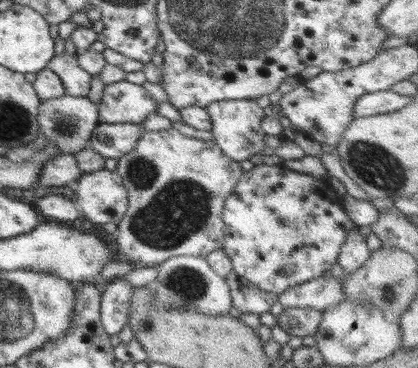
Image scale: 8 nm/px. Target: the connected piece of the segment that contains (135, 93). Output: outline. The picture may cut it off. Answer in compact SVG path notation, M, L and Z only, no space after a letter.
M120 80L104 86L103 96L97 105L100 123L138 123L150 113L156 113L156 100L146 89L127 80Z

